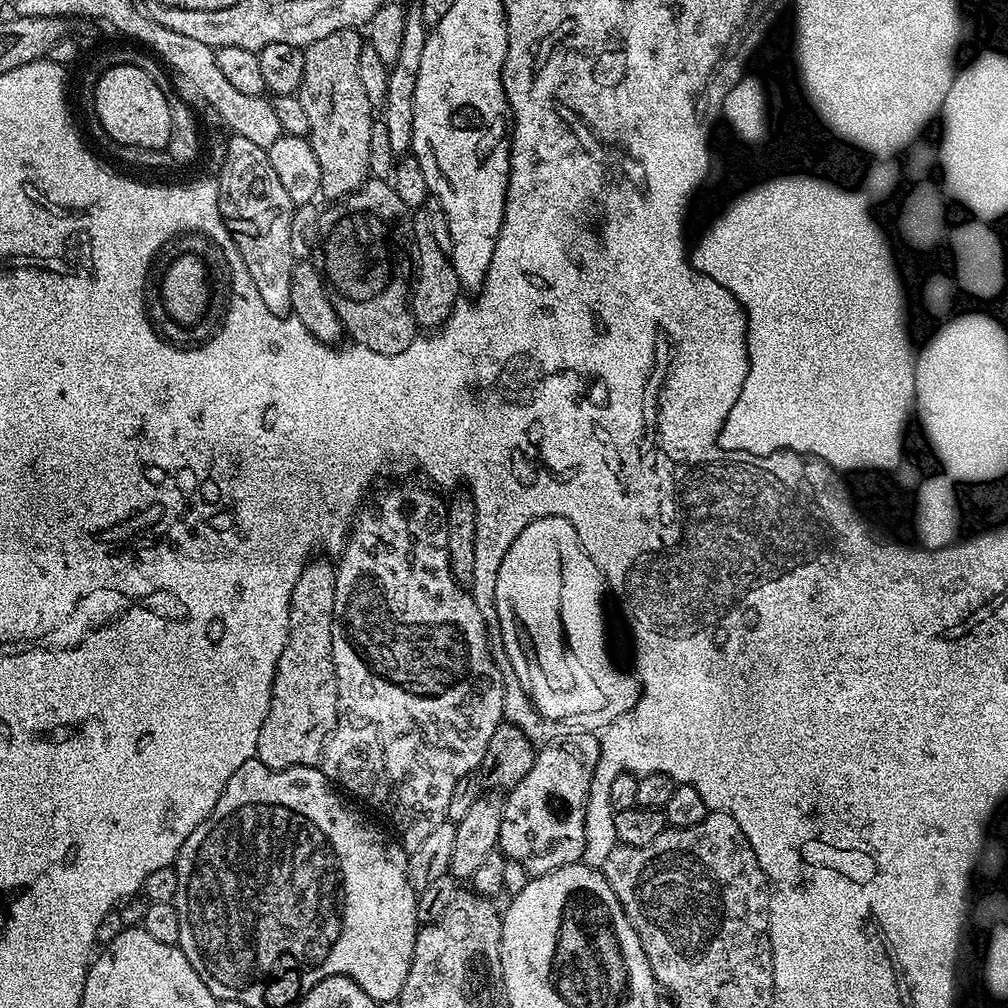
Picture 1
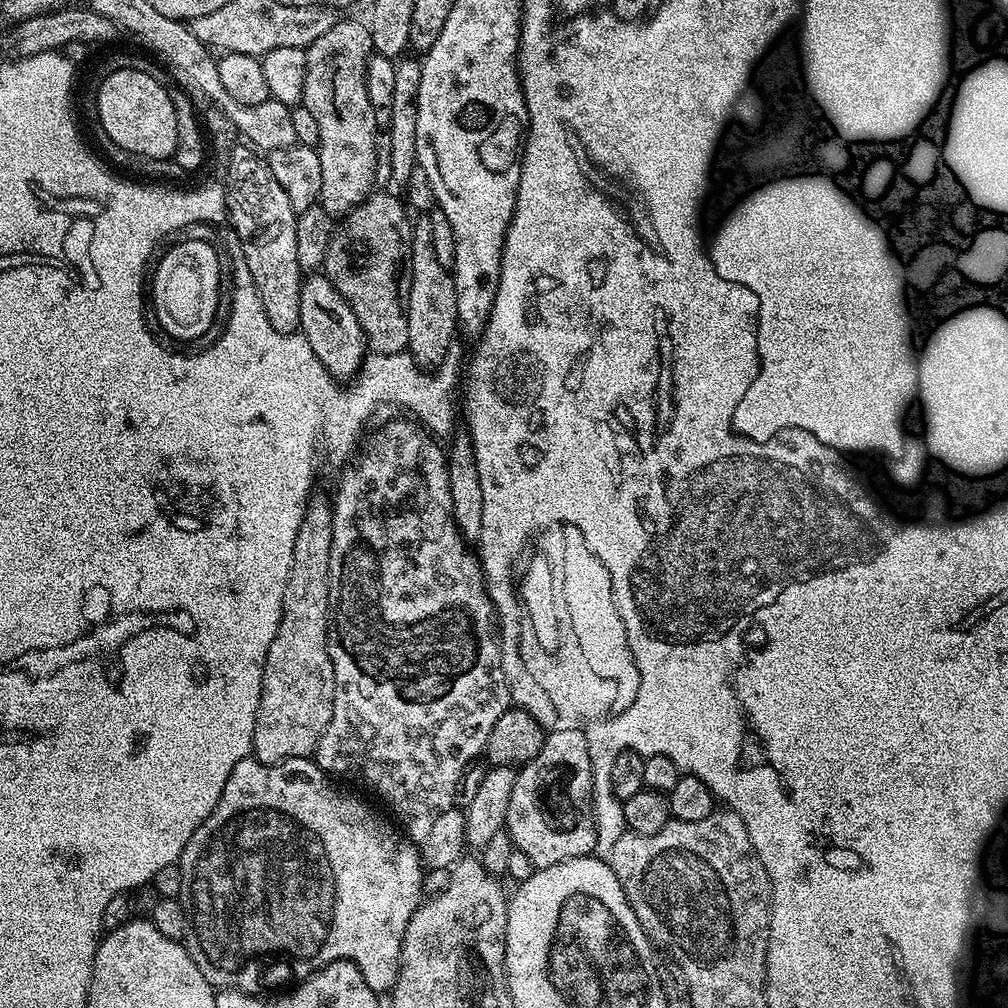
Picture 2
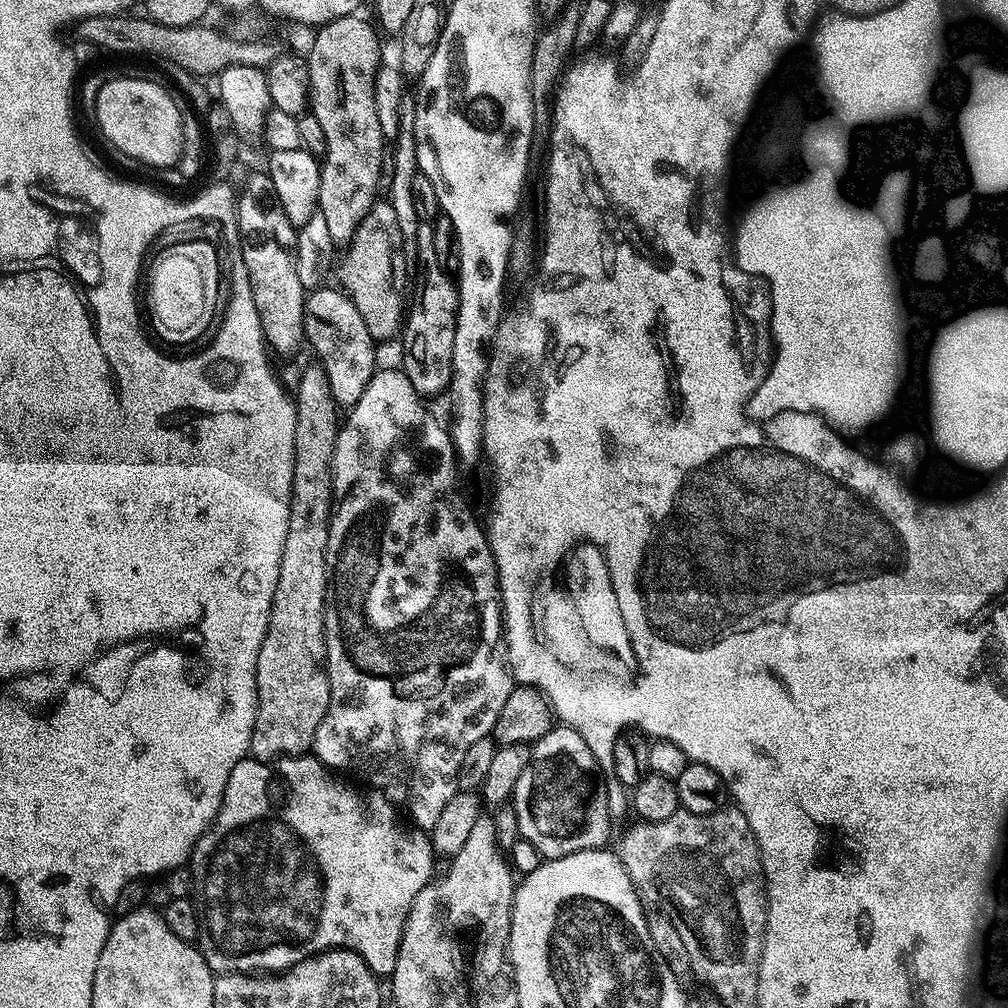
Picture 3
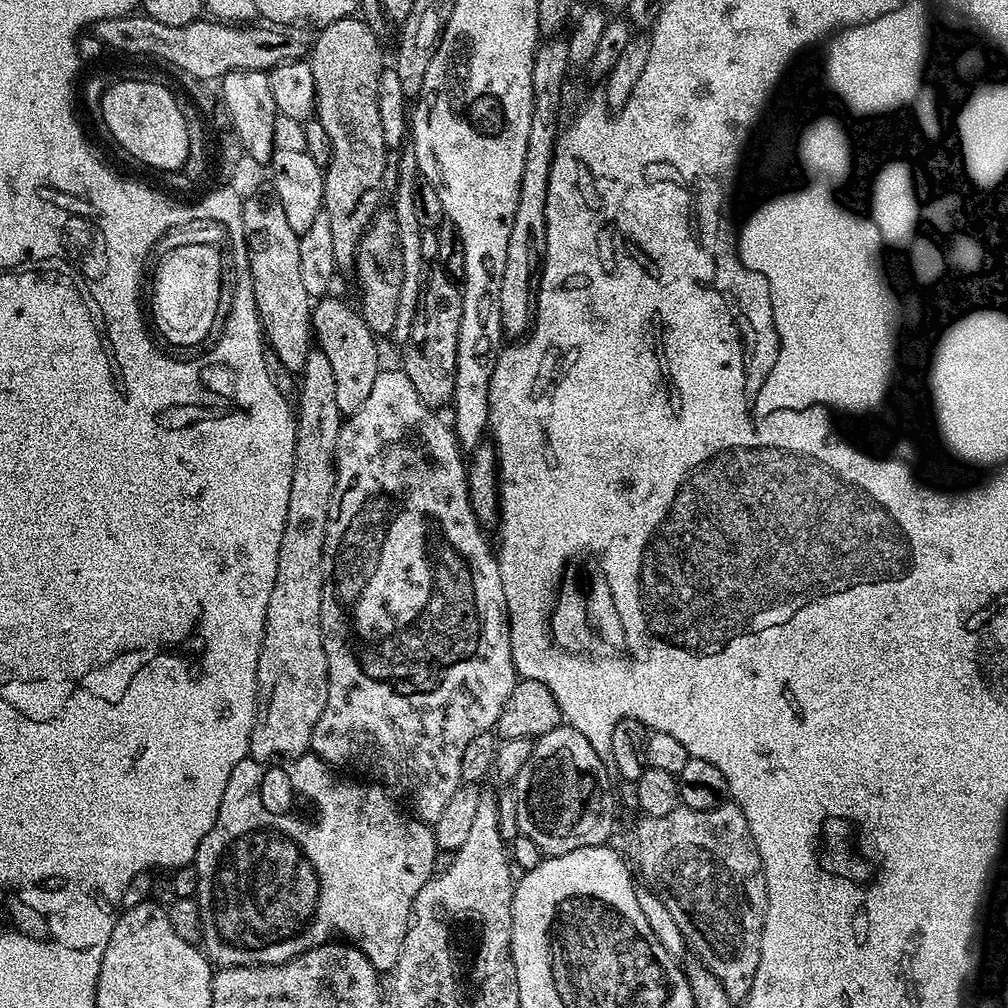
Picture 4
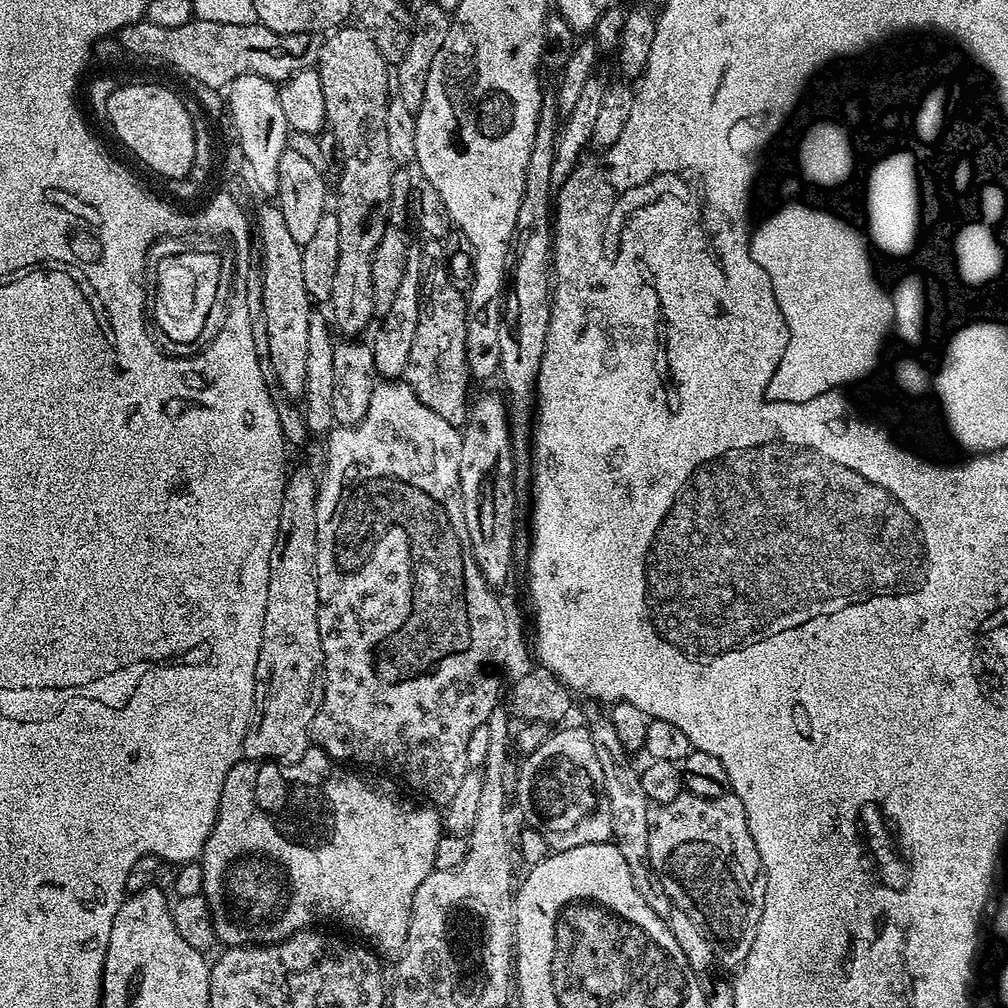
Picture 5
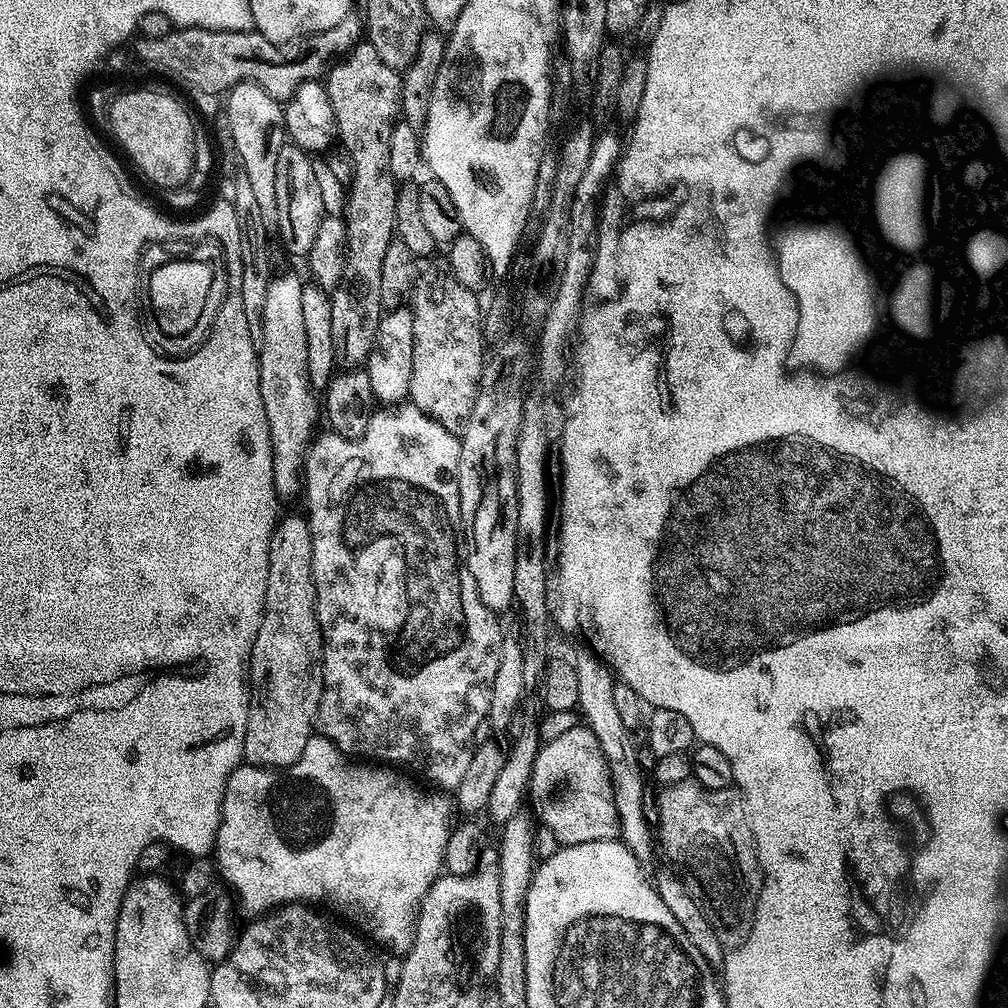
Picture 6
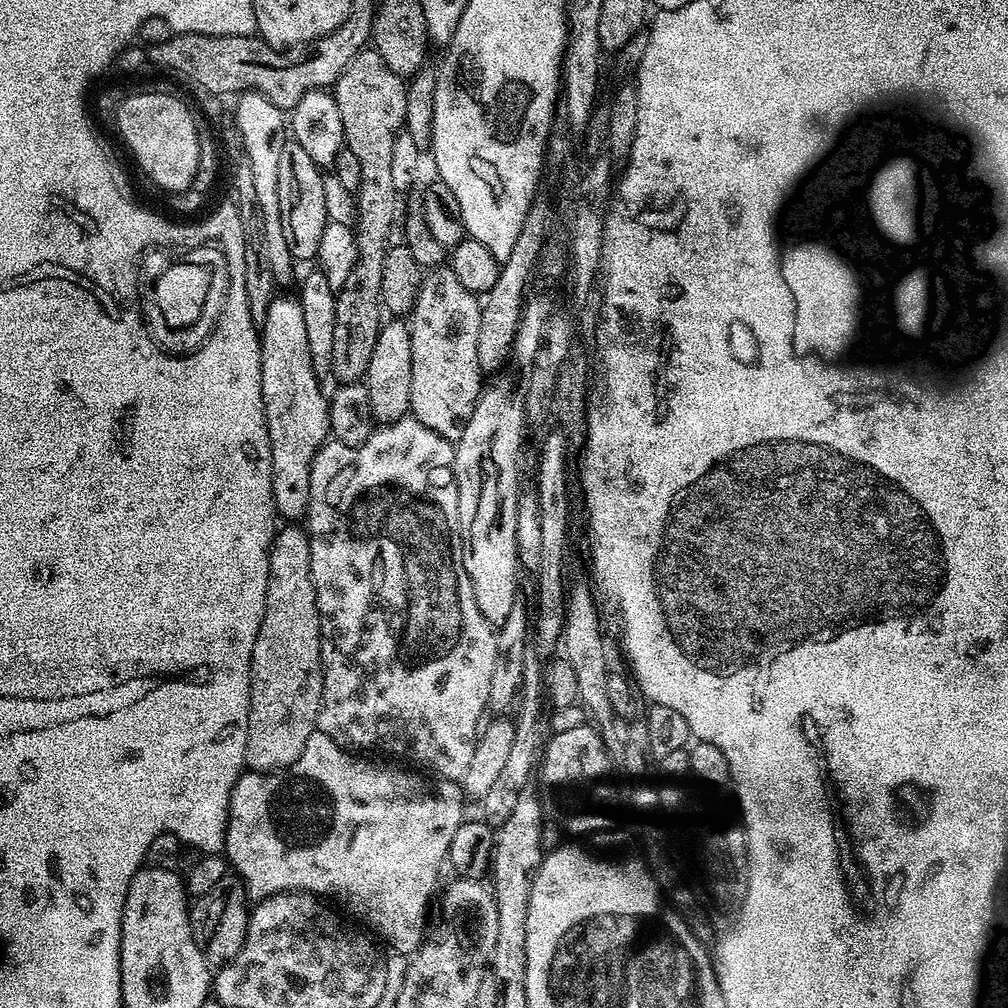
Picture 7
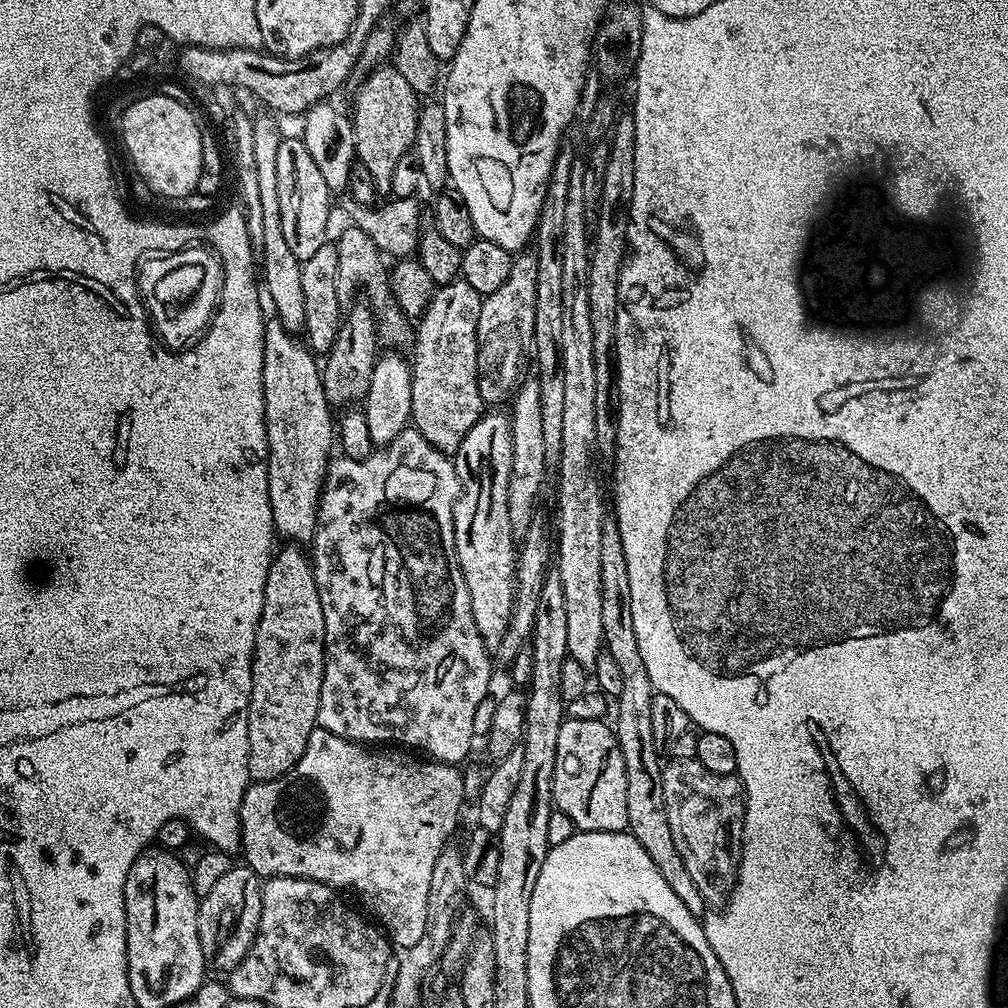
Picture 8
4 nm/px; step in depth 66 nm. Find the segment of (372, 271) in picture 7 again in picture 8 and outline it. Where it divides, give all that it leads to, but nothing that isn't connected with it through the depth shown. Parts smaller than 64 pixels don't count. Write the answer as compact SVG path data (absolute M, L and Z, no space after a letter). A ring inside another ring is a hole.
M381 66L365 76L368 77L361 82L352 100L350 115L357 161L370 170L370 178L374 178L374 186L380 190L391 181L398 158L405 156L414 145L422 100L396 68ZM364 304L354 305L349 312L347 309L334 338L334 346L323 357L320 373L324 393L333 409L344 410L359 405L365 399L378 357L376 344L378 345L378 320L373 309L371 312Z

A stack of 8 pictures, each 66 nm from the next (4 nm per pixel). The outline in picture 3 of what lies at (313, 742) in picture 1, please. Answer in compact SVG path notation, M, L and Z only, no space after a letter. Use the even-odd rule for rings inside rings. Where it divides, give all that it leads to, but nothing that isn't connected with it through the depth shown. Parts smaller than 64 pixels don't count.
M319 366L308 368L300 376L300 386L294 391L294 403L296 406L296 466L294 468L294 478L292 479L292 505L290 506L290 522L288 523L288 533L286 534L286 546L282 552L282 562L280 563L280 573L278 574L278 586L274 592L274 602L272 603L272 614L266 638L262 642L262 650L258 650L258 670L256 671L256 721L252 731L251 755L255 759L265 762L275 762L281 758L291 758L307 753L312 746L312 739L322 722L322 718L328 712L330 702L330 682L328 681L328 669L325 667L324 659L324 609L328 599L328 567L324 551L328 541L328 525L332 519L334 501L332 498L332 455L336 449L336 436L340 433L342 423L341 417L336 417L338 405L336 399L332 397L330 382L326 378L324 369Z

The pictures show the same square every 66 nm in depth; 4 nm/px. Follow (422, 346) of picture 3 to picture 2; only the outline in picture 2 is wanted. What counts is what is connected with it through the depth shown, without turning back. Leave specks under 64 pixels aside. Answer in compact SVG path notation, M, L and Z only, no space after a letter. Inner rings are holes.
M420 214L412 220L412 285L408 295L408 325L410 326L410 338L407 351L417 365L424 370L432 370L445 363L448 347L458 332L458 294L456 284L452 280L449 269L443 268L434 258L434 237L430 231L430 218L427 214Z

